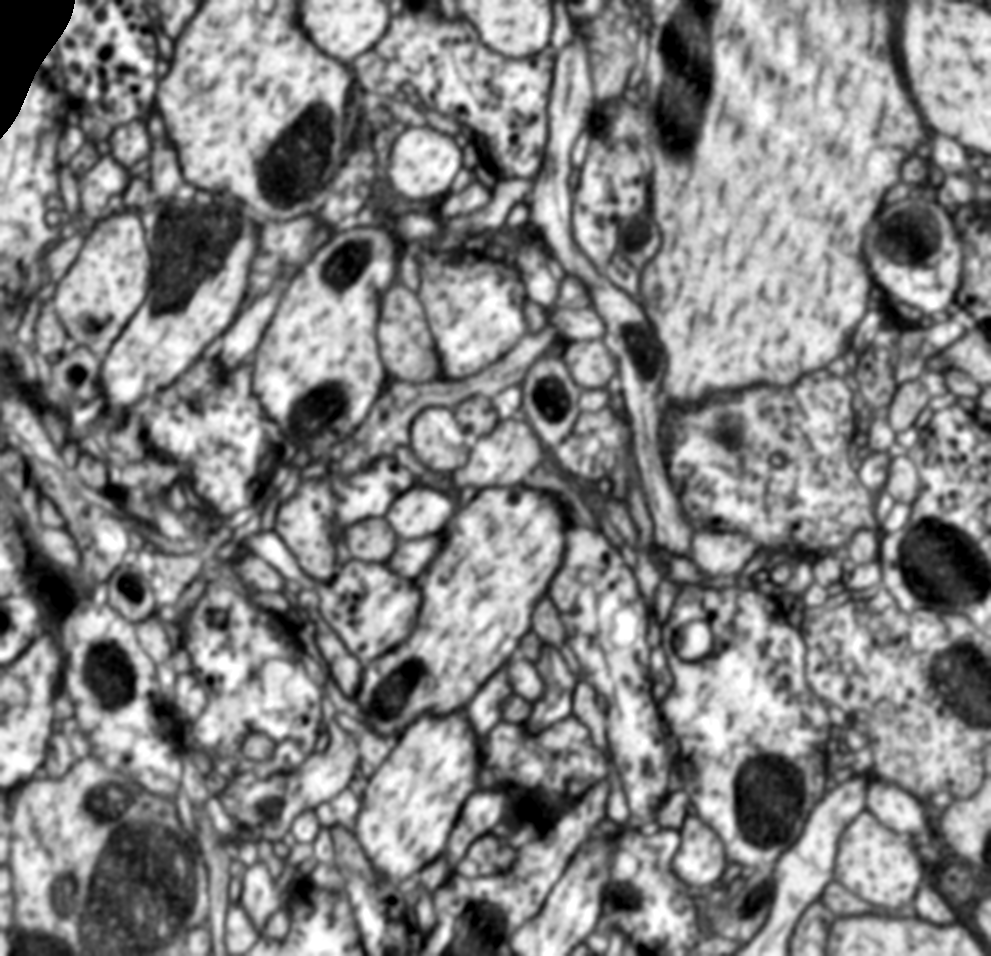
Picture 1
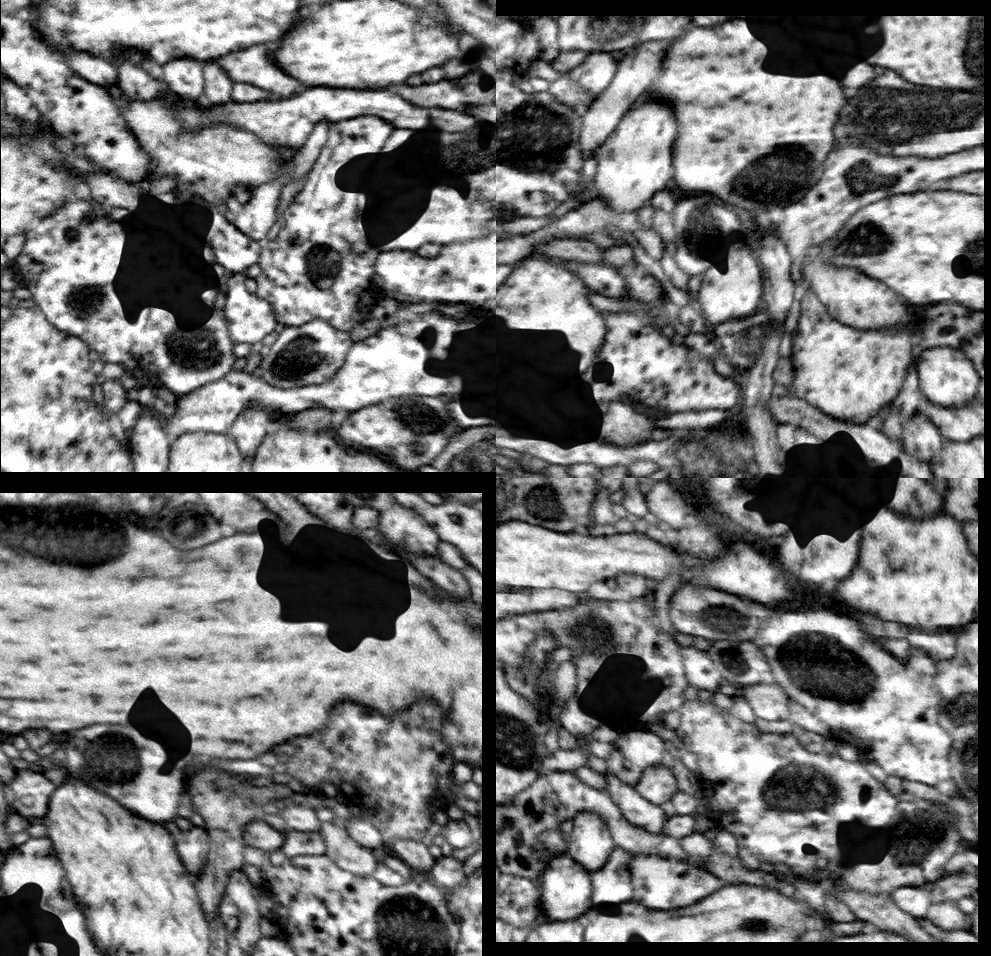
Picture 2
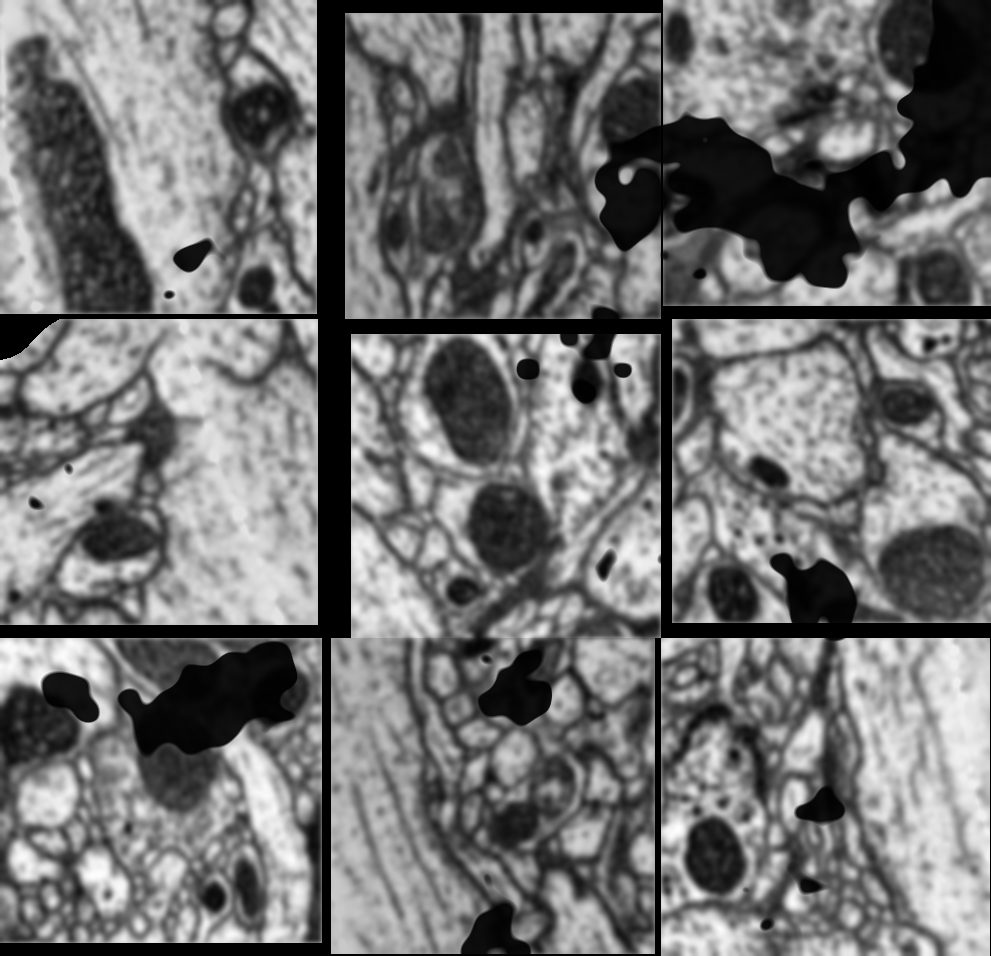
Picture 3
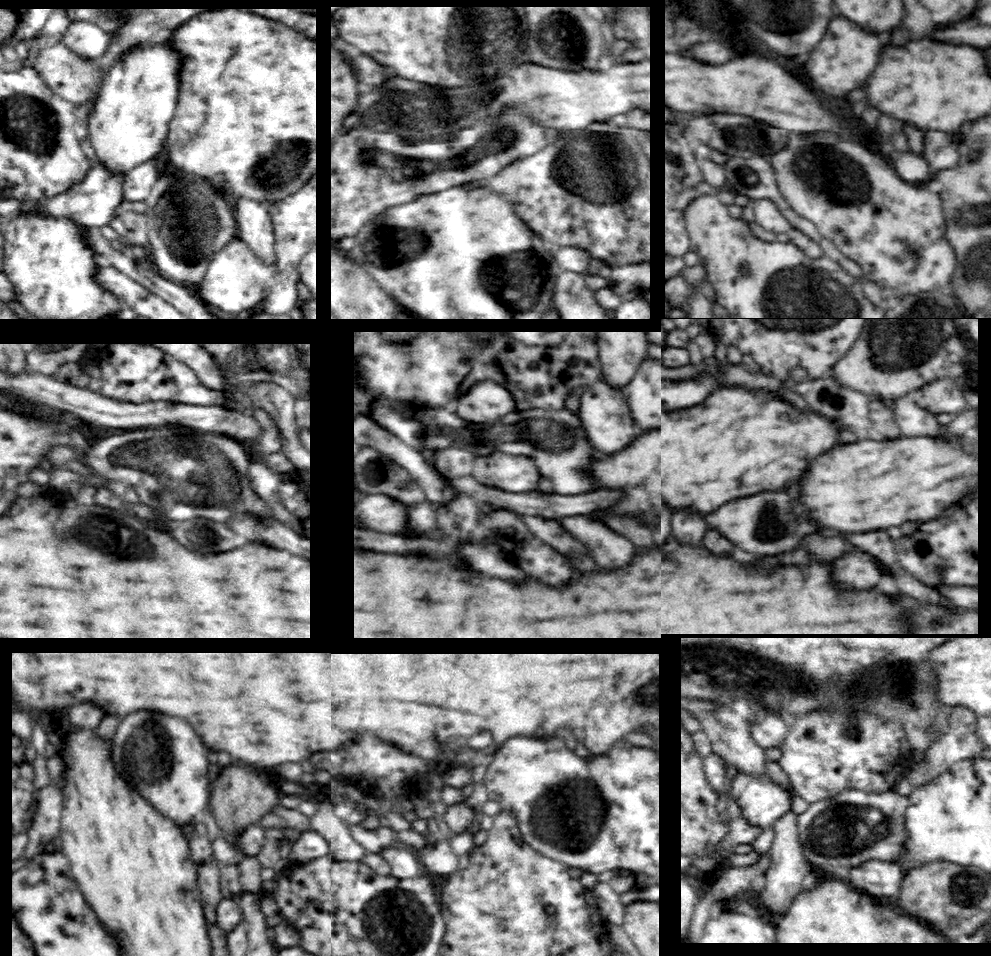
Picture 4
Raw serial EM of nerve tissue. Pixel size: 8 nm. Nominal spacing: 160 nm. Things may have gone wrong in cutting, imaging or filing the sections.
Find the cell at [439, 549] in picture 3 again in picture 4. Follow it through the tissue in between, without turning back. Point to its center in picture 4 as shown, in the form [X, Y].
[912, 421]

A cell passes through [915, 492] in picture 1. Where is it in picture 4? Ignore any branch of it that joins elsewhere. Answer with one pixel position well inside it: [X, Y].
[334, 840]

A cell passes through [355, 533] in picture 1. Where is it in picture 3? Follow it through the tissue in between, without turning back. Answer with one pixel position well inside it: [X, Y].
[46, 800]

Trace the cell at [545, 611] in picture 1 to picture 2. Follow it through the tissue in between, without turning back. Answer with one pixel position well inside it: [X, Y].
[96, 71]

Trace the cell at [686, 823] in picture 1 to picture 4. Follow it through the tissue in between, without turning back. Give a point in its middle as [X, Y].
[763, 803]

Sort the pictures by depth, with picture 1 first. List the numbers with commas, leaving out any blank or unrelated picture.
1, 2, 4, 3

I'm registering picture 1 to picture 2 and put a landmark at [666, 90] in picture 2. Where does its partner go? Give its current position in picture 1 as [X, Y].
[243, 23]

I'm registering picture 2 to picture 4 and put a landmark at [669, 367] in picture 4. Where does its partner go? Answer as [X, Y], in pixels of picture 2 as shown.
[680, 849]

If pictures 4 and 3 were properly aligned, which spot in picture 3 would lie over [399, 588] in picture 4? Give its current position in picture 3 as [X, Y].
[360, 716]

